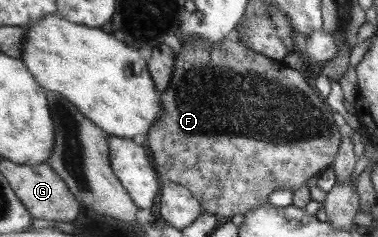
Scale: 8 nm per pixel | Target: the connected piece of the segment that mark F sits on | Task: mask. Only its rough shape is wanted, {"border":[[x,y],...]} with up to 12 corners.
{"border":[[234,37],[175,49],[145,143],[233,217],[331,167],[293,68]]}

